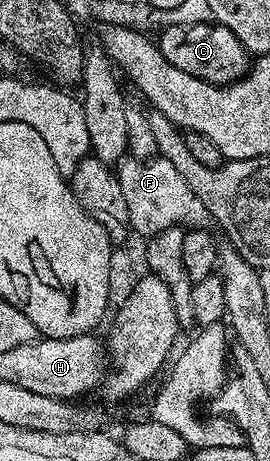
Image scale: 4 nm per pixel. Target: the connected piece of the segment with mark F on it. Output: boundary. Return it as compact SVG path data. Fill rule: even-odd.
M127 157L118 164L117 174L121 193L125 197L125 209L129 209L129 228L142 237L150 237L170 227L203 229L208 226L209 216L205 205L189 189L189 181L177 173L168 159L135 159Z

